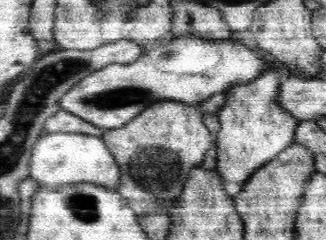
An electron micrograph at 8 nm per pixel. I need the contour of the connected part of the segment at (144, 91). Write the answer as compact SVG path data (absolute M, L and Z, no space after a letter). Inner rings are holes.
M180 36L180 38L171 38L166 44L158 44L156 48L145 52L134 63L111 64L92 72L78 84L74 84L64 93L64 96L60 96L58 105L66 112L75 114L94 126L112 130L124 126L146 106L156 104L157 101L174 100L198 105L212 94L226 93L228 88L232 88L232 84L256 80L256 76L264 72L268 60L273 59L272 56L267 56L267 59L260 57L252 48L248 48L246 44L237 43L237 40L207 40L202 36Z

